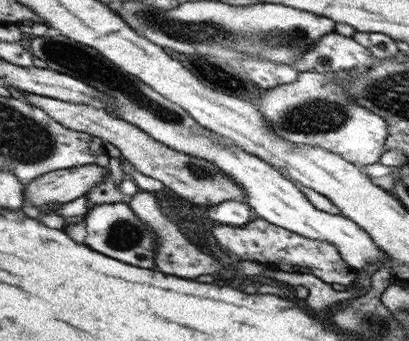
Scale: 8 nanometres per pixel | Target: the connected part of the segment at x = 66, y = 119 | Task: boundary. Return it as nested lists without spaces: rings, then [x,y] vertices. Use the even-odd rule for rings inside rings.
[[[23,91],[21,94],[29,104],[43,110],[49,118],[57,120],[57,123],[63,127],[92,135],[102,139],[104,143],[111,143],[113,147],[119,150],[122,158],[135,168],[135,171],[139,171],[145,177],[159,181],[163,187],[195,205],[207,206],[208,208],[223,201],[243,204],[243,195],[238,186],[233,184],[230,178],[221,174],[215,165],[211,165],[203,159],[179,153],[175,149],[169,149],[163,143],[151,139],[147,133],[143,133],[135,125],[131,125],[123,119],[109,116],[103,107],[94,108],[87,103],[67,102],[33,93],[23,93]]]

